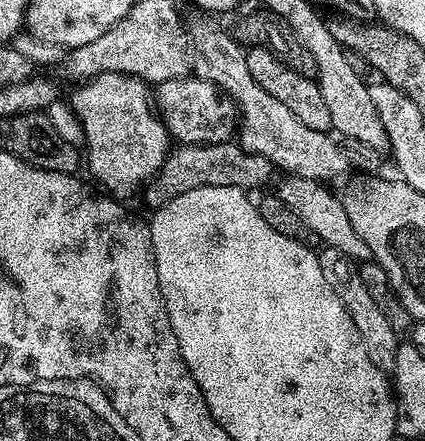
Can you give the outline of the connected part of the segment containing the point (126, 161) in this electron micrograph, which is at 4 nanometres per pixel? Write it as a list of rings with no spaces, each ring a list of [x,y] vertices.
[[[108,72],[76,87],[67,103],[84,128],[87,168],[89,164],[94,178],[108,195],[128,201],[128,196],[135,195],[141,187],[142,191],[156,177],[171,151],[171,137],[157,114],[150,85],[122,72]]]

